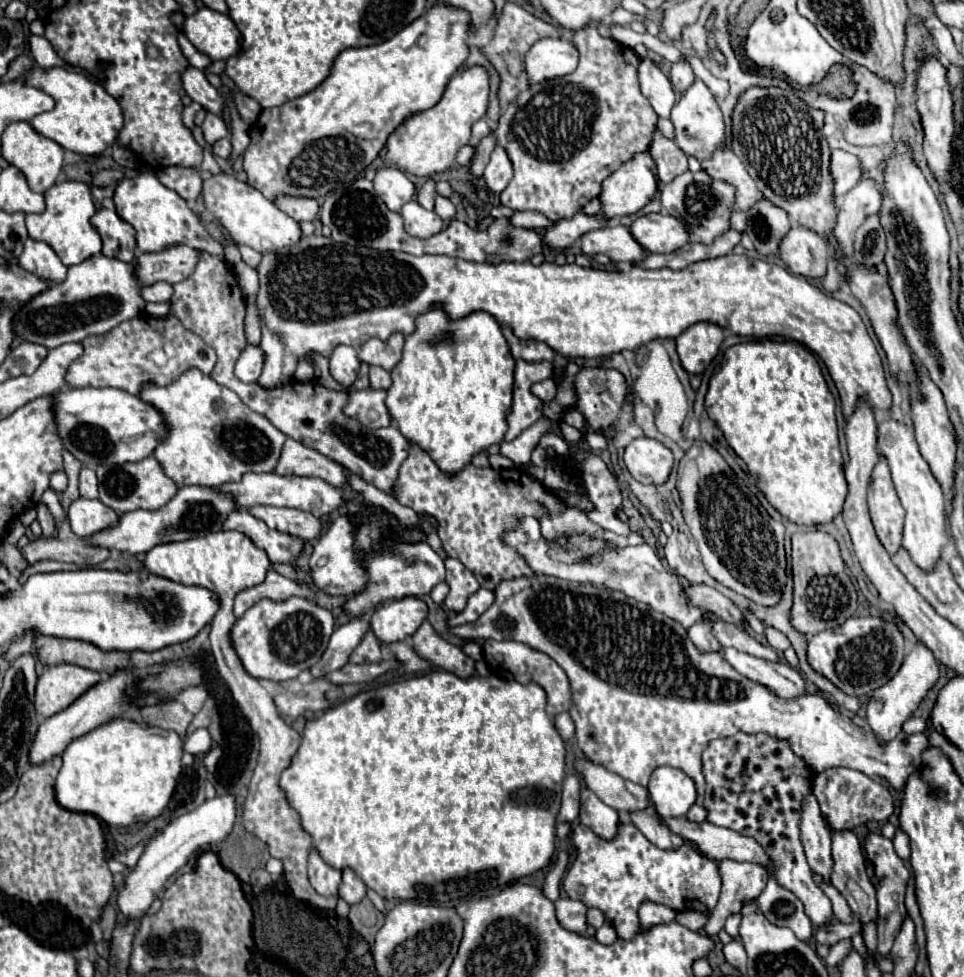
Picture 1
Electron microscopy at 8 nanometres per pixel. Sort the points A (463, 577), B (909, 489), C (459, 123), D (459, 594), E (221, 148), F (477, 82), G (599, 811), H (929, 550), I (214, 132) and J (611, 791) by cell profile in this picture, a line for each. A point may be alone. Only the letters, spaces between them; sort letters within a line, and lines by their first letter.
A D
B H
C F
E
G
I
J

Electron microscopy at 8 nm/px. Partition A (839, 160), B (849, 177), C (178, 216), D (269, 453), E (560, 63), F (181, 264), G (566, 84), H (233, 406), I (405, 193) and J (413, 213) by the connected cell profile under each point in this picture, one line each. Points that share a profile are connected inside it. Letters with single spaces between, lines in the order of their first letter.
A B
C
D H
E
F
G
I
J

